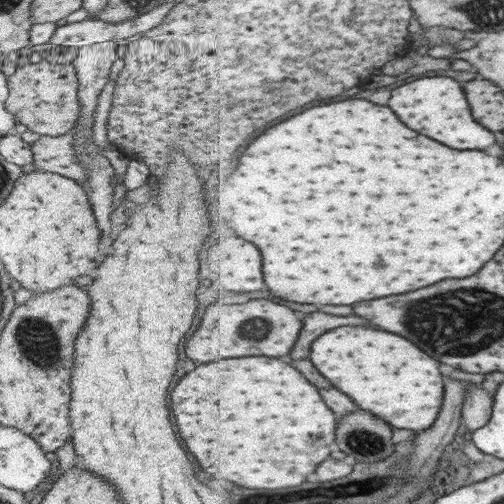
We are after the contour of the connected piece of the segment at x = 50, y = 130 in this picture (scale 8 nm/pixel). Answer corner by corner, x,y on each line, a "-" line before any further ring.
44,59
40,62
30,62
17,67
15,72
6,77
8,96
3,107
15,116
15,122
26,126
27,130
36,132
39,135
56,137
71,131
77,116
79,116
78,82
72,64
49,63

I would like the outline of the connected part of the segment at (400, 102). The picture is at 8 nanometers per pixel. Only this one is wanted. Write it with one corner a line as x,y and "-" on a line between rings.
437,76
405,84
393,90
389,106
395,110
395,114
399,114
399,118
403,118
403,122
407,122
407,126
435,138
437,142
443,142
445,146
457,150
485,150
495,144
495,134
473,118
467,96
461,84
453,78

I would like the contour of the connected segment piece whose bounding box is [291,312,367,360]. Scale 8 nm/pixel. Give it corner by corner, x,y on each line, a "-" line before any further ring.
315,312
311,316
307,316
303,334
299,338
299,346
295,346
295,350
291,352
293,360
305,360
309,358
311,352
311,344
323,334
329,332
337,326
345,326
345,324
367,324
365,318
355,318
355,316
331,316
325,312

